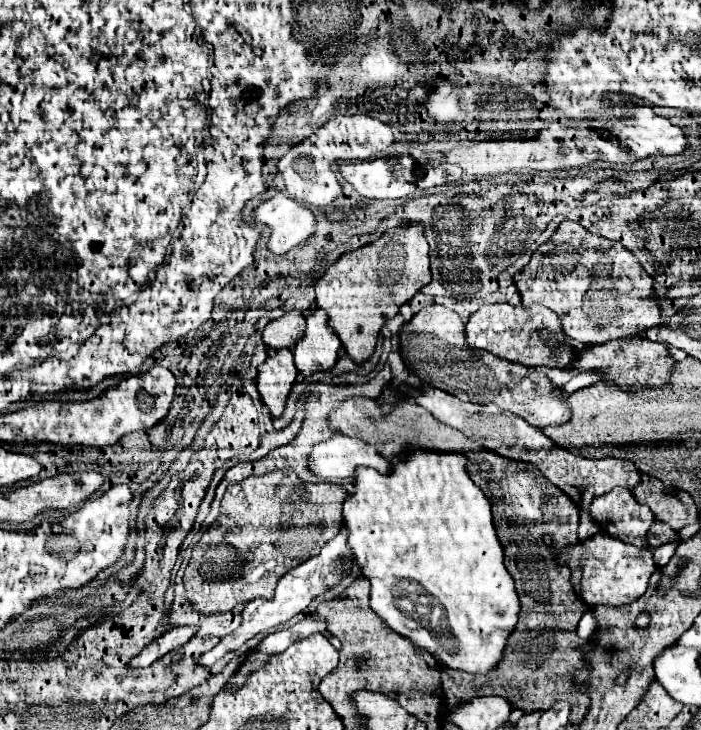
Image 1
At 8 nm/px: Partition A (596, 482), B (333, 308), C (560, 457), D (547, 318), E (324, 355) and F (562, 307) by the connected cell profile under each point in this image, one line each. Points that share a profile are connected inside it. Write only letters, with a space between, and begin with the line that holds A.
A C
B
D
E
F

